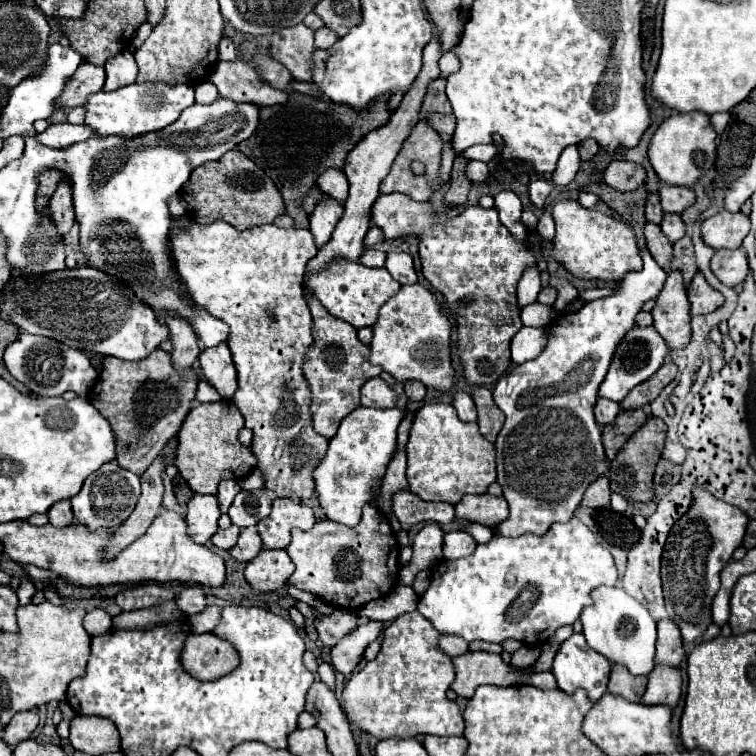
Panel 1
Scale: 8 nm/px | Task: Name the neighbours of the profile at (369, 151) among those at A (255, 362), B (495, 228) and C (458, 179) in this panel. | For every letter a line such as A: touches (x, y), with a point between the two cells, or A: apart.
A: touches (310, 260)
B: touches (371, 209)
C: apart

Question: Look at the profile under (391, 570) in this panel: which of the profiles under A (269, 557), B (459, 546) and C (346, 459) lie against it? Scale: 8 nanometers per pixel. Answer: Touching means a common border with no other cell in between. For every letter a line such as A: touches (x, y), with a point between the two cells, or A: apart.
A: touches (293, 564)
B: apart
C: touches (345, 524)

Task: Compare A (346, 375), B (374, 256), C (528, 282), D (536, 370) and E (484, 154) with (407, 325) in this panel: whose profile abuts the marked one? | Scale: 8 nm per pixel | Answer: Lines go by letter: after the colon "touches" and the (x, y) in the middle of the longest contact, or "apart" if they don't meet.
A: touches (370, 361)
B: apart
C: apart
D: apart
E: apart

